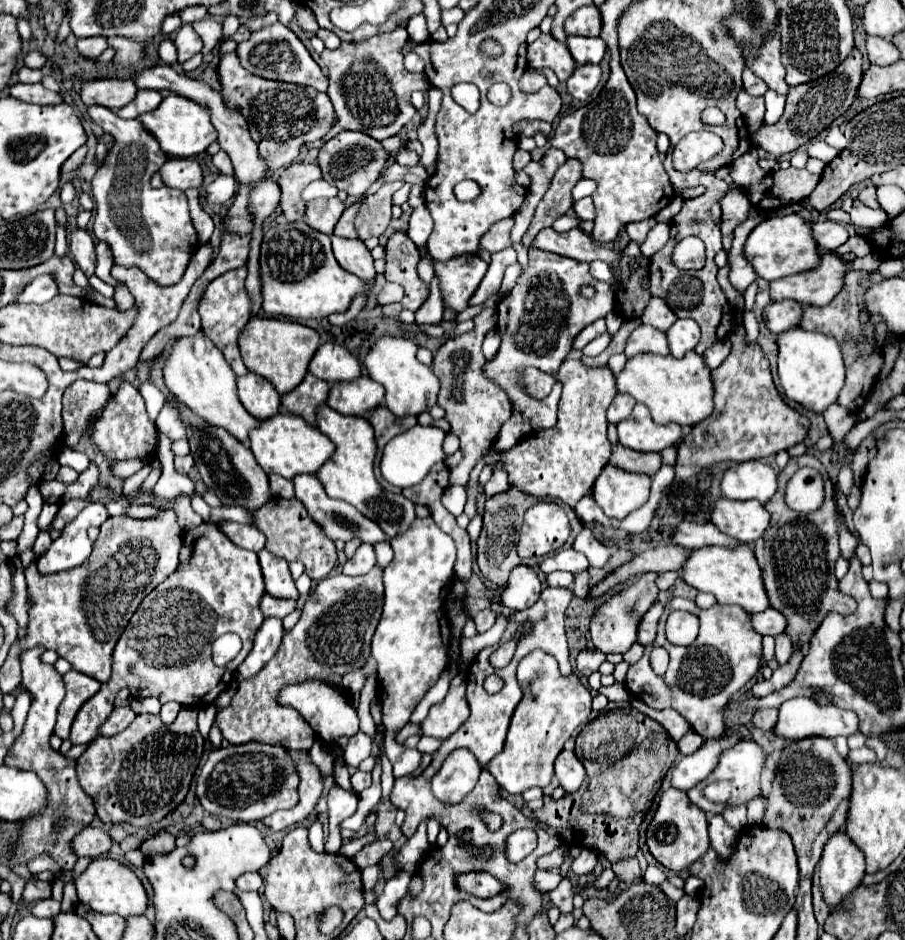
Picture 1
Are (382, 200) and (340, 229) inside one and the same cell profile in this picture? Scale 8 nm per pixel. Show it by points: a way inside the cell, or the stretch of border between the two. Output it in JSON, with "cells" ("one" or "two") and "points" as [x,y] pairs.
{"cells":"two","points":[[358,238],[358,232],[356,231],[356,227],[354,225],[354,219],[356,219],[358,209],[360,208],[360,202]]}

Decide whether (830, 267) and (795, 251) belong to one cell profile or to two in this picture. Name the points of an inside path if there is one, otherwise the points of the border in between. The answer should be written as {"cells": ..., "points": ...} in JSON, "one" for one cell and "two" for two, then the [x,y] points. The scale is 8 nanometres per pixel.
{"cells":"two","points":[[770,282],[784,277],[797,275],[803,273],[804,271],[808,272],[816,270],[820,266],[822,253]]}

